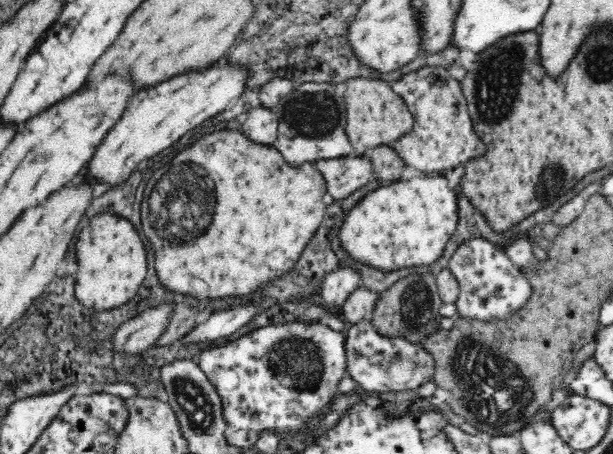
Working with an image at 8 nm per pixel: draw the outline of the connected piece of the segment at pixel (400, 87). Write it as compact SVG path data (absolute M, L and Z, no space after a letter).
M425 66L392 82L391 88L402 97L413 117L412 129L392 144L406 165L421 172L446 174L456 165L482 155L486 144L480 141L470 117L467 100L458 80L442 66Z

